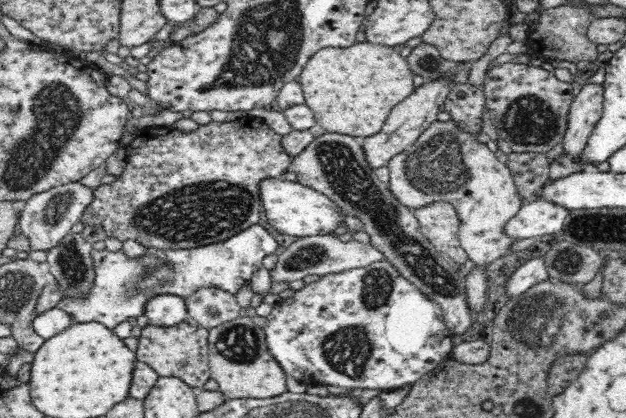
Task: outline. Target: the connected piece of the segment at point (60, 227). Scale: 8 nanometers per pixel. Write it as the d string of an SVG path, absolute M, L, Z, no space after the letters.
M79 182L57 186L43 193L33 195L27 206L19 214L19 227L31 244L31 250L47 251L57 245L65 235L69 235L71 227L79 222L87 205L93 201L93 189L87 189Z

